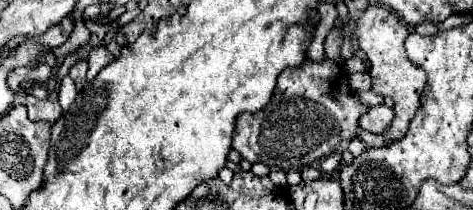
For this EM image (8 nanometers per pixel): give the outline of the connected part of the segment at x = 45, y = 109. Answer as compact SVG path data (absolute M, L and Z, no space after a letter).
M34 96L26 98L26 108L28 108L28 116L30 120L46 120L46 122L56 122L62 114L62 108L58 104L58 100L36 100Z

